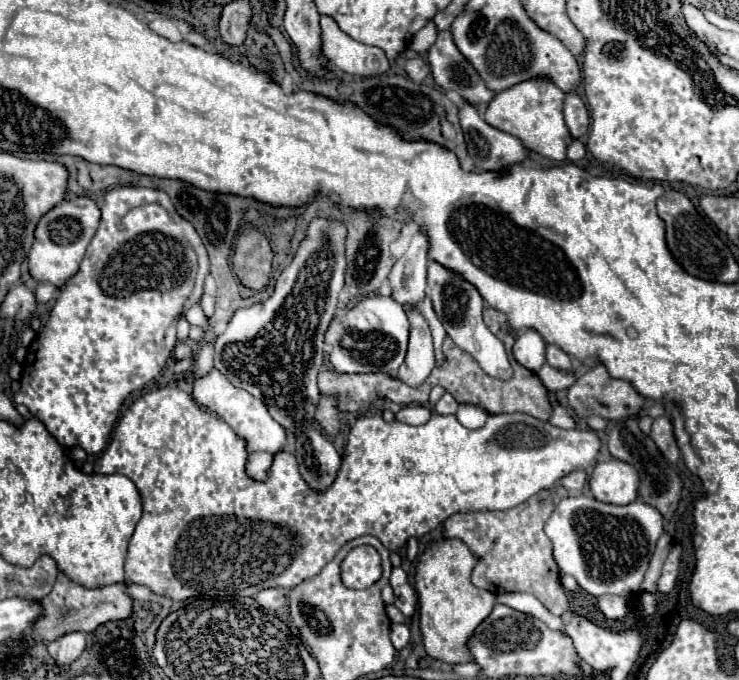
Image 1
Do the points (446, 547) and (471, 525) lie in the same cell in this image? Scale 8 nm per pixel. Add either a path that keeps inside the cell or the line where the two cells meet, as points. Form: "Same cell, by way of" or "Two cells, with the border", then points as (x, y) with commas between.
Two cells, with the border (444, 537), (459, 538), (471, 549), (473, 554), (476, 554), (478, 562), (472, 573), (472, 583), (477, 588), (488, 590), (496, 595)

